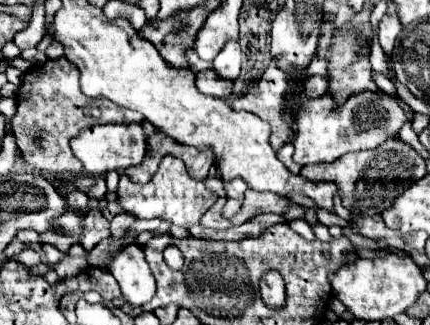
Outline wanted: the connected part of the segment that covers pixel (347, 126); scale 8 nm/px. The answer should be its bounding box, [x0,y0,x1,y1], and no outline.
[293,91,413,165]

